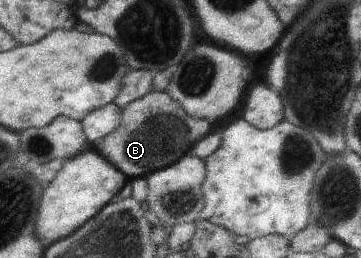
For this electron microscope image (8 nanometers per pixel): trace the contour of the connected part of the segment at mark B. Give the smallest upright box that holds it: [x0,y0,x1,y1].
[99,90,211,178]

